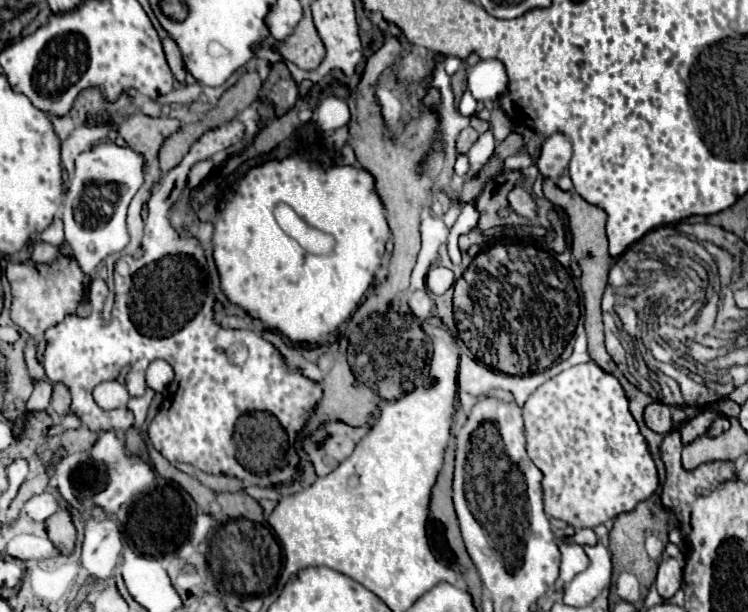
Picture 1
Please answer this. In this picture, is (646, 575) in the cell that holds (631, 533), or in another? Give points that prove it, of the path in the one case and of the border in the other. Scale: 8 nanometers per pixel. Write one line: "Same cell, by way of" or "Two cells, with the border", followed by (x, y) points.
Same cell, by way of (638, 555)

